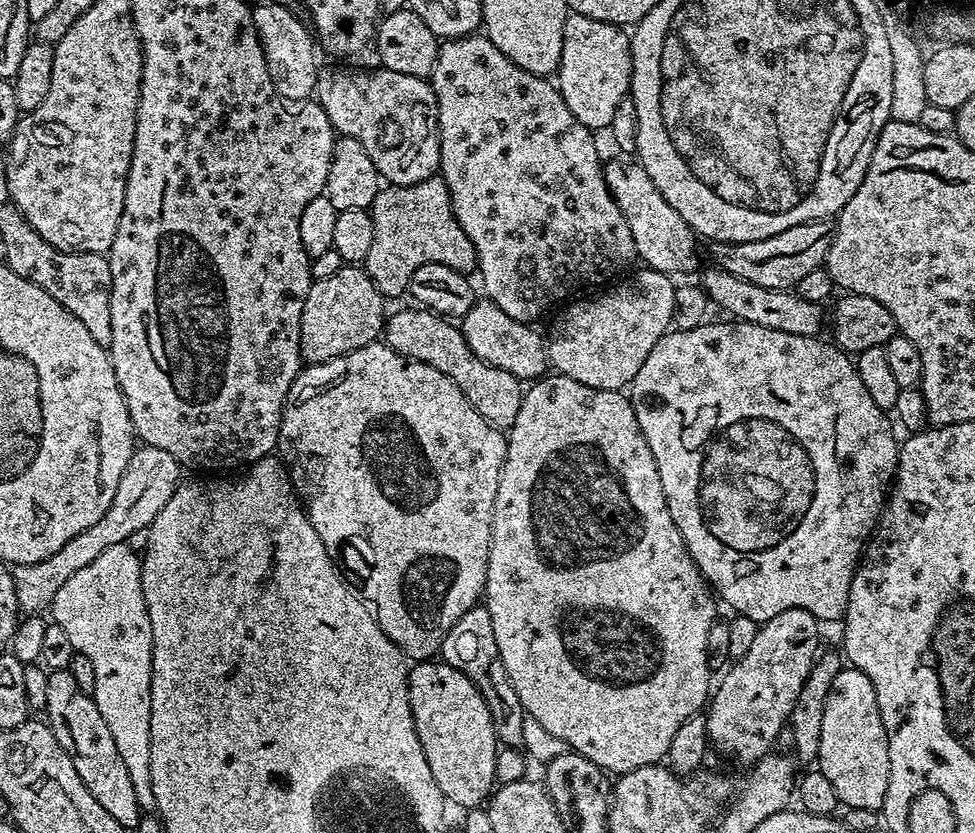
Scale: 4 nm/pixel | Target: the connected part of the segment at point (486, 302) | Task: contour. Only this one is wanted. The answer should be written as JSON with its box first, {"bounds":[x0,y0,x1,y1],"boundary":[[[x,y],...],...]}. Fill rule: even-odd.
{"bounds":[462,298,549,382],"boundary":[[[487,298],[477,299],[470,311],[462,318],[462,331],[470,350],[482,358],[490,366],[498,366],[498,370],[506,370],[514,374],[522,382],[532,382],[543,377],[549,371],[548,349],[543,335],[536,333],[537,329],[530,324],[523,324]]]}

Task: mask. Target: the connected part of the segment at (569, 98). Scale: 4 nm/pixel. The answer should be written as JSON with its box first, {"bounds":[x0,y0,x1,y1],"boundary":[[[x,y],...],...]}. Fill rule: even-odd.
{"bounds":[558,14,632,130],"boundary":[[[569,14],[562,38],[562,58],[558,69],[558,87],[570,114],[593,130],[611,129],[618,102],[629,95],[632,59],[630,36],[619,24]]]}

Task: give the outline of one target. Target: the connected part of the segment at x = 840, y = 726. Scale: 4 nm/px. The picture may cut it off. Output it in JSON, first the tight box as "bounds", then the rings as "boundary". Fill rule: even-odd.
{"bounds":[818,667,890,809],"boundary":[[[841,667],[834,686],[830,686],[830,698],[826,698],[826,710],[822,714],[818,771],[830,778],[841,805],[883,809],[890,778],[888,735],[882,726],[874,686],[862,670]]]}

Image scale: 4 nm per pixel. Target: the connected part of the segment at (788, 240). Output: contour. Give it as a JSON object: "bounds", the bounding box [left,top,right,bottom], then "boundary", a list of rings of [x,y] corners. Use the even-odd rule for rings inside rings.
{"bounds":[708,220,833,290],"boundary":[[[811,220],[809,224],[790,226],[790,230],[782,230],[758,242],[709,243],[708,256],[715,267],[734,274],[734,278],[754,282],[754,286],[792,290],[798,282],[802,282],[804,275],[810,274],[810,270],[821,267],[827,261],[833,231],[831,223]]]}

